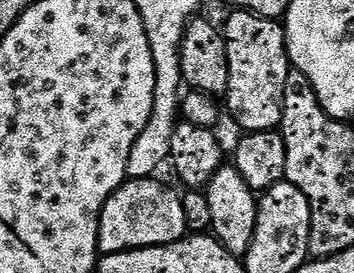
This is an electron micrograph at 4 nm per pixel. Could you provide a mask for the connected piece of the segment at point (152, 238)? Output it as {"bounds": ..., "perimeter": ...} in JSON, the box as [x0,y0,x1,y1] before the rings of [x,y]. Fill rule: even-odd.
{"bounds":[98,179,188,254],"perimeter":[[[128,179],[108,196],[98,223],[101,254],[149,249],[155,245],[172,245],[185,240],[188,224],[183,196],[156,180],[160,179]]]}

